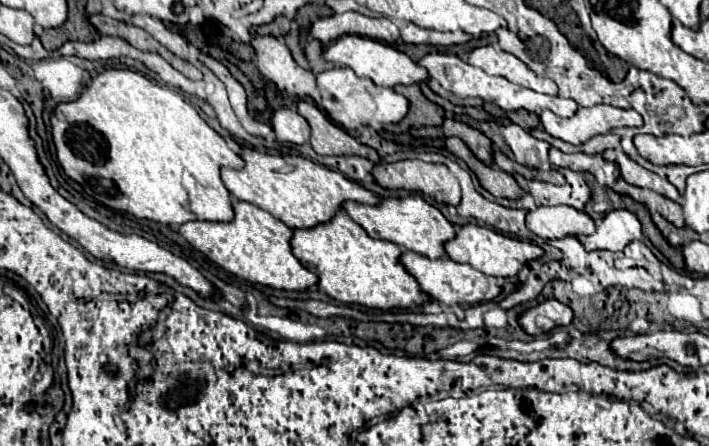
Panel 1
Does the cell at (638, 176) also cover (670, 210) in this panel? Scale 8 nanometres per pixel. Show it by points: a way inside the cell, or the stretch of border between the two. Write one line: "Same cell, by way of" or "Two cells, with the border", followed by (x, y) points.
Two cells, with the border (621, 177), (632, 186), (650, 189), (655, 191), (655, 193), (659, 193), (659, 195), (664, 195), (678, 202)

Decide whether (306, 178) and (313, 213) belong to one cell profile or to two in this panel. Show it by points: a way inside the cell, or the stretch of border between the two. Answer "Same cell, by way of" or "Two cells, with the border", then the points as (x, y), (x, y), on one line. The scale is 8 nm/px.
Same cell, by way of (296, 196), (299, 211)

